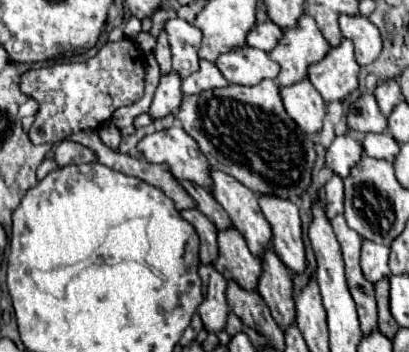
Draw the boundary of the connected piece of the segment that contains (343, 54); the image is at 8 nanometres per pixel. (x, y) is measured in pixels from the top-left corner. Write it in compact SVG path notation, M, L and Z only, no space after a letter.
M343 39L341 45L333 47L321 63L315 63L309 69L309 81L327 103L345 101L359 85L357 77L359 65L349 39Z

